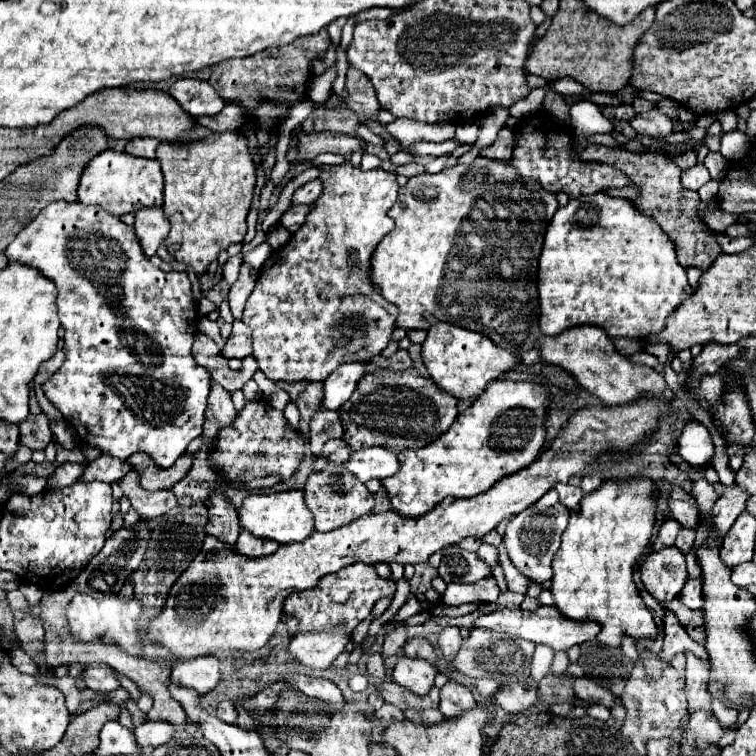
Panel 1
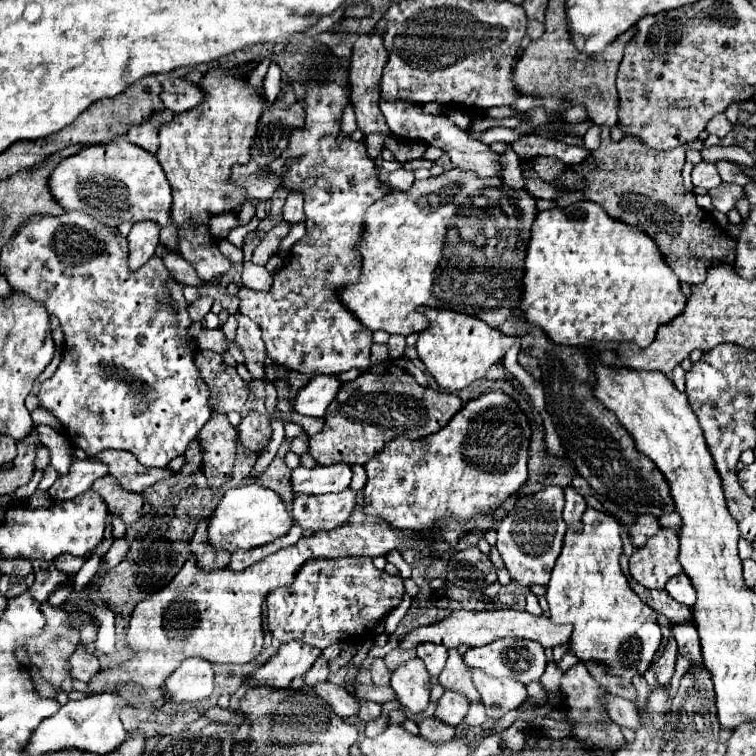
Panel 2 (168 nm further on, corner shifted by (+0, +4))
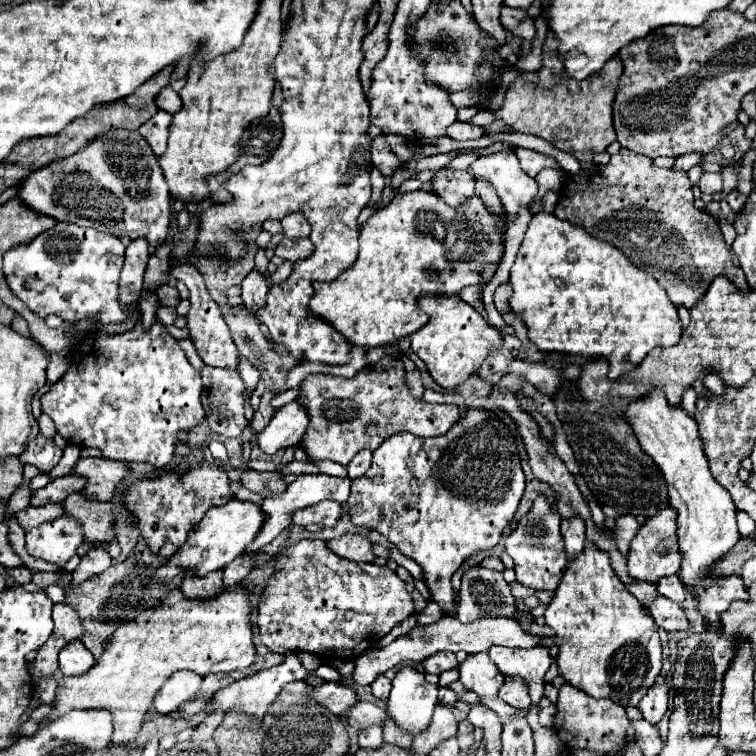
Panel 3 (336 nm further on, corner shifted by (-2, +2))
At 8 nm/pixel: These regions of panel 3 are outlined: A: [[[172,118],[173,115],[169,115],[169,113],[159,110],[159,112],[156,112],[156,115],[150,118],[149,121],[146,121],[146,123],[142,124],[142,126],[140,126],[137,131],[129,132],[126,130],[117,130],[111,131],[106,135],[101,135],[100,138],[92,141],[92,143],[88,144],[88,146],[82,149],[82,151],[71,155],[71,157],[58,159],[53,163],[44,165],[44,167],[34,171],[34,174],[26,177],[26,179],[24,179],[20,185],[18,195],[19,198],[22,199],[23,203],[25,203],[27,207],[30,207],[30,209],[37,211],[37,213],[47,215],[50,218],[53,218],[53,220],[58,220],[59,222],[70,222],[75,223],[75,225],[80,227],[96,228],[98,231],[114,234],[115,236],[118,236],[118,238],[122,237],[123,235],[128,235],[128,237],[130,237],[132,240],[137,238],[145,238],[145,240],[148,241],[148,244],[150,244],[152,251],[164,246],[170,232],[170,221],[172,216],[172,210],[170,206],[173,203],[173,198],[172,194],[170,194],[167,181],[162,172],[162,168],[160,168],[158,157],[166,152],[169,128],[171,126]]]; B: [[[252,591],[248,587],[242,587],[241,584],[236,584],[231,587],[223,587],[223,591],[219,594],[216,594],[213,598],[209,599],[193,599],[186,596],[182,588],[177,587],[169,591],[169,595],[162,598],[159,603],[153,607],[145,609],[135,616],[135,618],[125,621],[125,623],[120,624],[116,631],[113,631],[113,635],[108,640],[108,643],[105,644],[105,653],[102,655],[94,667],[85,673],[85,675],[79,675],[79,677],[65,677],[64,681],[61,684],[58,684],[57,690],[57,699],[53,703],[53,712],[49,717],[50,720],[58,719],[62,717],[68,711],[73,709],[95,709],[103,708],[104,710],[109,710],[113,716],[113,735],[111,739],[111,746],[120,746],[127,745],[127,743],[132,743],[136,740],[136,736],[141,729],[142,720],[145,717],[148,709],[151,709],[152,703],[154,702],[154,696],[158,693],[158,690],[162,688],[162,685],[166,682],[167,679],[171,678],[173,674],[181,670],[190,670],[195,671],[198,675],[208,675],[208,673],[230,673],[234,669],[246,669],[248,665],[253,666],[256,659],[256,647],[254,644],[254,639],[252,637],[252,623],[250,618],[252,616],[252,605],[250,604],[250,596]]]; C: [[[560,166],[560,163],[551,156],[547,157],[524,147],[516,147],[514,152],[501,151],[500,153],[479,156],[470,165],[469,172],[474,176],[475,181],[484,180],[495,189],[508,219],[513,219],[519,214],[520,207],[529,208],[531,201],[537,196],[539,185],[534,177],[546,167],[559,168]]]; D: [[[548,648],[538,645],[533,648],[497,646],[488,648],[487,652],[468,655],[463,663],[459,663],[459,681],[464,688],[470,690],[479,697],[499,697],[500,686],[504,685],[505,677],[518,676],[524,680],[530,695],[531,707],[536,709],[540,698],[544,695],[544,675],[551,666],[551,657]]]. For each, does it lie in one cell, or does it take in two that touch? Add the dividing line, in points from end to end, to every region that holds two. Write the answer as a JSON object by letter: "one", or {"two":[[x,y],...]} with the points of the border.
{"A":{"two":[[137,131],[147,144],[157,157]]},"B":"one","C":{"two":[[513,152],[521,168],[533,178]]},"D":{"two":[[487,652],[486,654],[491,663],[505,676]]}}

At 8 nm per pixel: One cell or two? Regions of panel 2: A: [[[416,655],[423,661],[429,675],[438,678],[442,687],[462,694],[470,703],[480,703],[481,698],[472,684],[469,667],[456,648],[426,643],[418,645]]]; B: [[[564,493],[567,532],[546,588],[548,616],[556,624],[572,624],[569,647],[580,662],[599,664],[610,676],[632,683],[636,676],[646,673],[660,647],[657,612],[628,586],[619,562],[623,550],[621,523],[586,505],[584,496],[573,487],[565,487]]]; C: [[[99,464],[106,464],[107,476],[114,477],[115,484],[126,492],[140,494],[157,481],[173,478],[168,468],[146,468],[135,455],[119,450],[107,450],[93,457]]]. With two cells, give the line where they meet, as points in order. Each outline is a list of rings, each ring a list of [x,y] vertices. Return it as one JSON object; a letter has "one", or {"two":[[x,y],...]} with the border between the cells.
{"A":{"two":[[449,648],[445,664],[441,668],[438,677]]},"B":{"two":[[588,506],[582,513],[580,530],[567,530]]},"C":"one"}

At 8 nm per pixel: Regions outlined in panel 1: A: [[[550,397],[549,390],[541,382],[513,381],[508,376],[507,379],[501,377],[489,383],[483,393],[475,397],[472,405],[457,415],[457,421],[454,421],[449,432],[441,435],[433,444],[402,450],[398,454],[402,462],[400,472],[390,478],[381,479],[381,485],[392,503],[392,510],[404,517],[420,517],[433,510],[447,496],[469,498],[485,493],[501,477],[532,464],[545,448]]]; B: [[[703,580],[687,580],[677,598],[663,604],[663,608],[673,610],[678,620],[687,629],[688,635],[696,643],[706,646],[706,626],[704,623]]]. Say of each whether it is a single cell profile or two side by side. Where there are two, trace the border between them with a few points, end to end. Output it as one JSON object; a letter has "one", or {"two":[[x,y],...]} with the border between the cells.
{"A":"one","B":{"two":[[677,597],[689,608],[702,610]]}}

